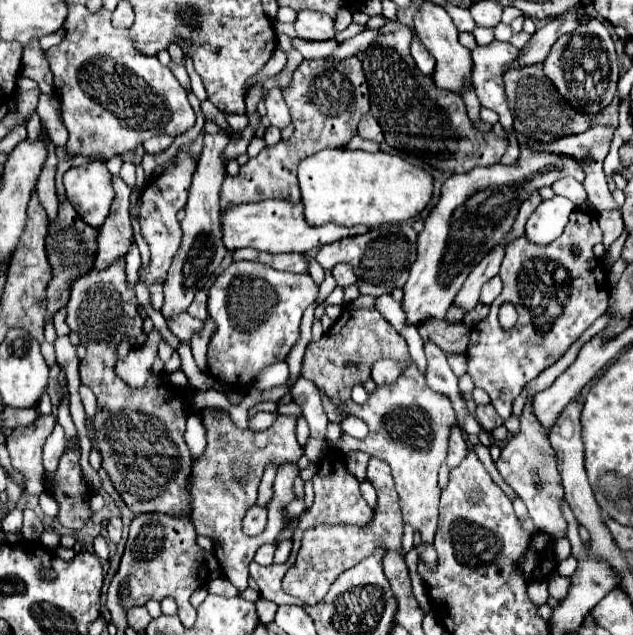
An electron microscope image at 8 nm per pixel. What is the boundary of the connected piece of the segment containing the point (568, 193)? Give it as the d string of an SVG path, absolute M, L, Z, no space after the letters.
M563 177L559 179L555 185L551 185L551 189L563 197L569 197L571 201L575 201L577 205L585 203L587 201L587 193L585 193L585 187L583 183L571 179L571 177Z

